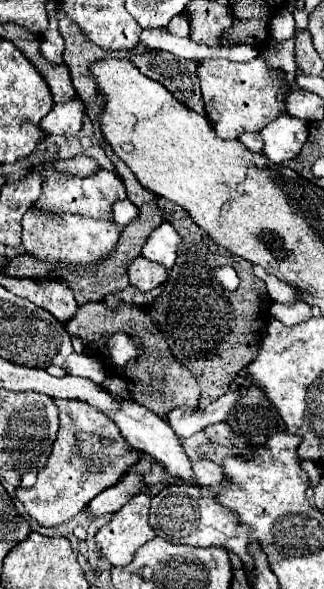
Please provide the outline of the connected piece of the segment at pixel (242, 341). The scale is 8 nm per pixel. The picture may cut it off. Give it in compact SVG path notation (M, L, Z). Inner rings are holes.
M165 198L157 200L161 208L169 212L169 224L179 232L183 244L177 252L177 264L165 282L163 294L147 306L147 312L163 330L173 356L193 372L201 388L199 408L205 408L231 388L239 372L257 354L261 328L269 322L271 296L267 294L265 282L253 274L251 262L217 246L213 238L203 228L199 228L177 204ZM215 266L233 266L237 270L241 284L235 292L221 288L213 280L211 274Z

